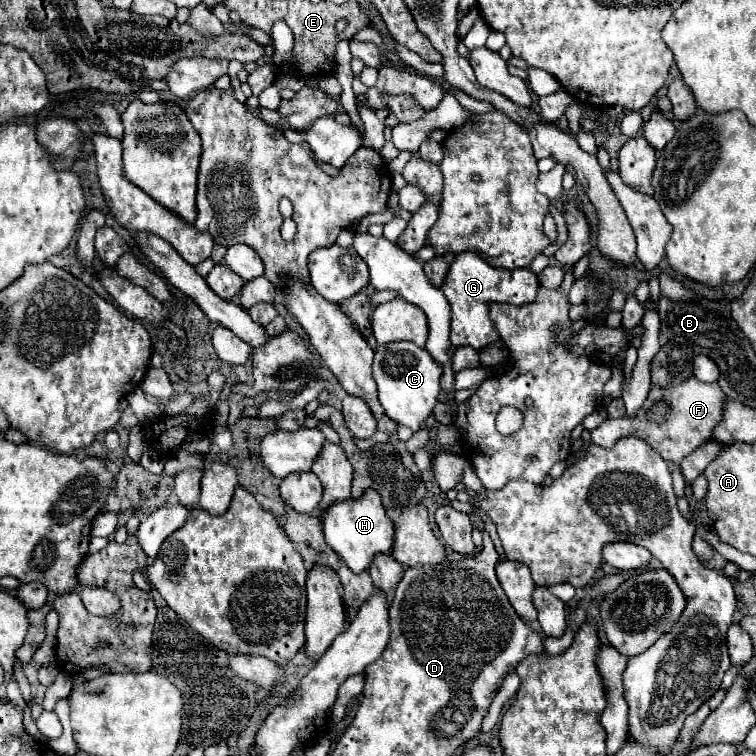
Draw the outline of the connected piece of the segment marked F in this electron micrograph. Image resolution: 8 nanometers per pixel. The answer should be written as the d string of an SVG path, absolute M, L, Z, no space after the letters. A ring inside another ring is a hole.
M688 376L686 380L682 380L678 384L670 384L664 390L658 388L658 386L652 388L650 394L648 394L648 398L646 398L646 402L638 410L638 414L634 414L634 416L622 416L622 418L608 418L596 430L590 432L590 438L592 438L594 444L604 446L604 448L610 448L620 438L638 436L648 446L652 446L658 454L662 454L662 458L666 462L680 464L698 446L714 440L714 430L722 422L722 416L724 416L724 402L726 402L726 394L718 386L718 382L706 384L706 382L700 382L694 376ZM658 400L670 400L672 412L670 412L670 418L664 424L652 424L652 422L646 420L646 412Z

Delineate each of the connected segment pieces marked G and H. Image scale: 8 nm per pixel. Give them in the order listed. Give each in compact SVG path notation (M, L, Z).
M464 252L458 254L454 264L450 266L450 272L446 274L446 284L442 284L442 292L446 294L450 306L452 306L452 332L450 340L454 346L472 346L474 350L480 350L492 342L498 340L498 332L494 330L494 324L488 316L488 304L490 302L506 302L506 304L526 304L534 300L538 290L538 276L530 268L492 268L482 256L476 252Z
M368 488L360 498L350 498L330 504L330 508L326 508L322 516L322 522L324 522L326 544L340 554L340 558L354 574L364 572L370 566L374 554L392 550L394 526L392 520L386 516L380 494L372 488Z

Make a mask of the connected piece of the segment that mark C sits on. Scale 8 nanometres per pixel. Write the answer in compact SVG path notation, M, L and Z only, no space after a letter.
M392 342L390 346L376 348L372 374L378 384L378 398L384 406L384 412L396 424L408 426L414 432L420 430L420 422L430 416L438 402L442 376L440 364L436 364L424 348L414 346L414 342Z

